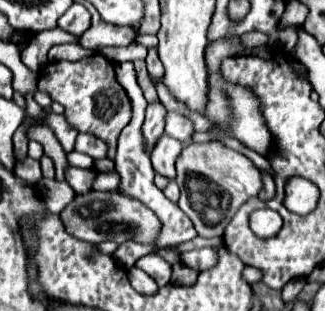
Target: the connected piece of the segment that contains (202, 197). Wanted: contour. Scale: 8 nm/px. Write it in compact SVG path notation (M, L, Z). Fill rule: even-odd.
M221 142L187 144L177 156L175 170L181 188L179 208L191 218L197 234L203 238L223 238L225 226L237 214L239 206L261 190L259 168L245 154L231 150Z

